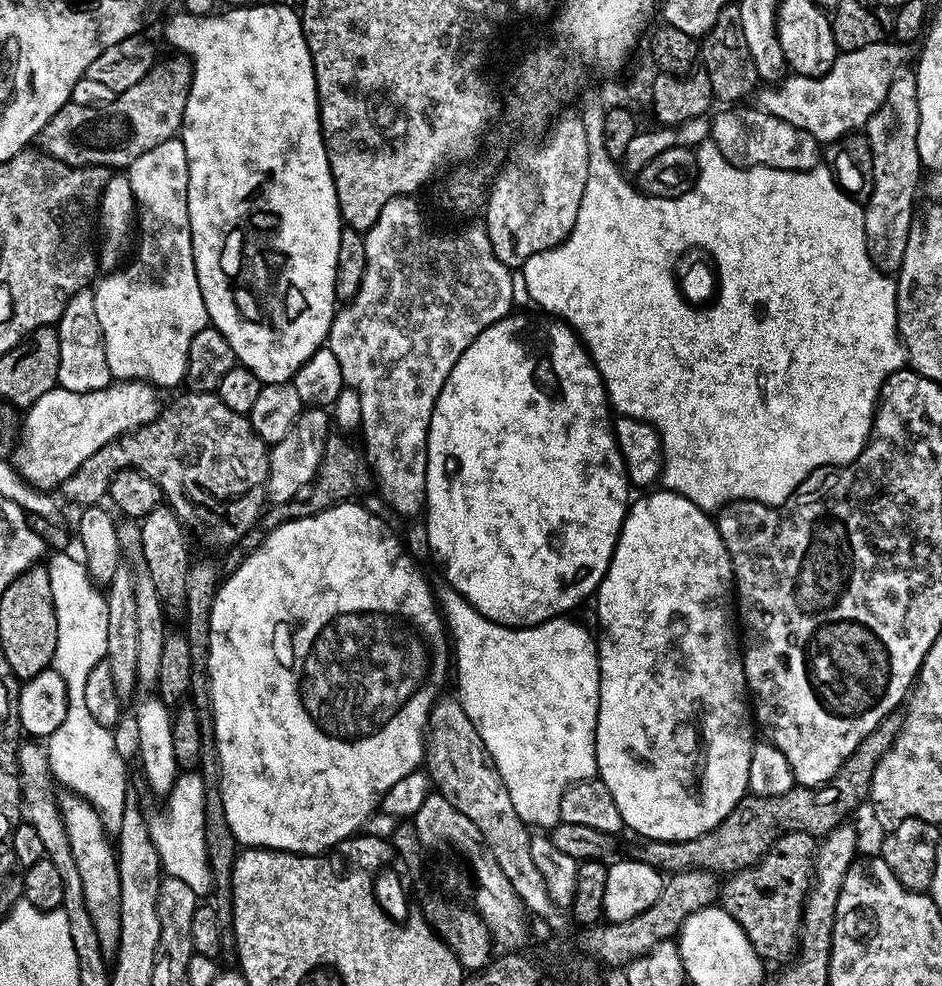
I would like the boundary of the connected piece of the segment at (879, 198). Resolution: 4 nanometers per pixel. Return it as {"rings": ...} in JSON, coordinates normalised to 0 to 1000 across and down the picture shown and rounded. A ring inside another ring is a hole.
{"rings":[[[956,71],[947,80],[945,91],[934,110],[926,117],[919,127],[921,147],[928,160],[928,181],[926,182],[926,196],[916,208],[917,232],[919,233],[919,254],[934,276],[944,278],[954,277],[958,262],[962,258],[964,241],[970,234],[968,228],[968,214],[972,211],[972,190],[978,190],[979,167],[975,160],[975,91],[972,78],[967,72]]]}

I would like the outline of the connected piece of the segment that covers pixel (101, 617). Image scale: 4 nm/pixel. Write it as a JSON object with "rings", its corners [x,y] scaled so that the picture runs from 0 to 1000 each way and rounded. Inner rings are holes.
{"rings":[[[67,558],[58,561],[59,566],[50,569],[49,575],[53,582],[53,598],[57,602],[57,619],[62,627],[62,655],[57,659],[55,676],[62,684],[66,684],[66,692],[70,692],[72,715],[70,728],[66,728],[66,736],[57,740],[57,744],[50,747],[49,762],[54,786],[69,795],[73,804],[80,805],[93,812],[106,827],[106,833],[111,841],[125,842],[130,838],[130,826],[136,811],[136,783],[132,780],[132,771],[123,760],[120,739],[108,736],[96,724],[91,717],[91,688],[96,688],[96,680],[100,675],[111,672],[114,663],[114,611],[109,599],[100,591],[90,573],[72,566]]]}

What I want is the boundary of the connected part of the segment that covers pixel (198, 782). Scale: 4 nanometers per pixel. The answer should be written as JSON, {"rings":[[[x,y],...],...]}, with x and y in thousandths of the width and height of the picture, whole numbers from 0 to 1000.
{"rings":[[[200,781],[187,790],[184,801],[176,808],[178,820],[174,828],[160,833],[161,853],[170,867],[171,881],[185,890],[193,890],[209,907],[225,904],[225,883],[221,881],[221,863],[217,849],[217,791]]]}

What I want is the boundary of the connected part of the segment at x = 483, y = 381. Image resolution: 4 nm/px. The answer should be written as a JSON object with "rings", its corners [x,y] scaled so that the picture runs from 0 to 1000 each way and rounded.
{"rings":[[[540,318],[521,329],[482,367],[482,375],[473,383],[463,405],[461,420],[456,424],[454,437],[454,476],[452,477],[452,520],[454,519],[454,552],[471,575],[470,587],[478,595],[486,598],[507,623],[525,633],[538,637],[565,637],[581,629],[598,626],[610,613],[627,605],[637,595],[639,586],[650,569],[658,535],[669,514],[669,492],[662,466],[650,439],[651,423],[645,422],[648,411],[645,398],[641,395],[635,375],[616,347],[616,342],[598,327],[568,329],[556,320]]]}

